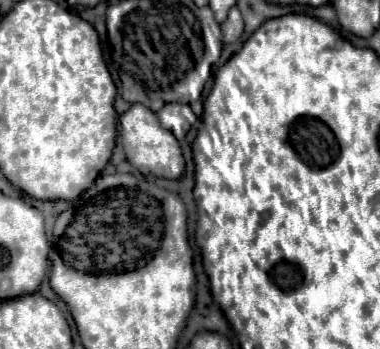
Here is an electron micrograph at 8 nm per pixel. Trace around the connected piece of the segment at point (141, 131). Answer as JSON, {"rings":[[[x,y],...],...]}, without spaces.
{"rings":[[[133,104],[121,118],[121,138],[123,138],[123,150],[127,160],[141,172],[141,174],[153,174],[153,176],[163,176],[163,178],[179,178],[185,170],[185,158],[181,152],[181,146],[177,138],[161,128],[157,114],[153,120],[153,112],[143,106],[143,104]]]}

